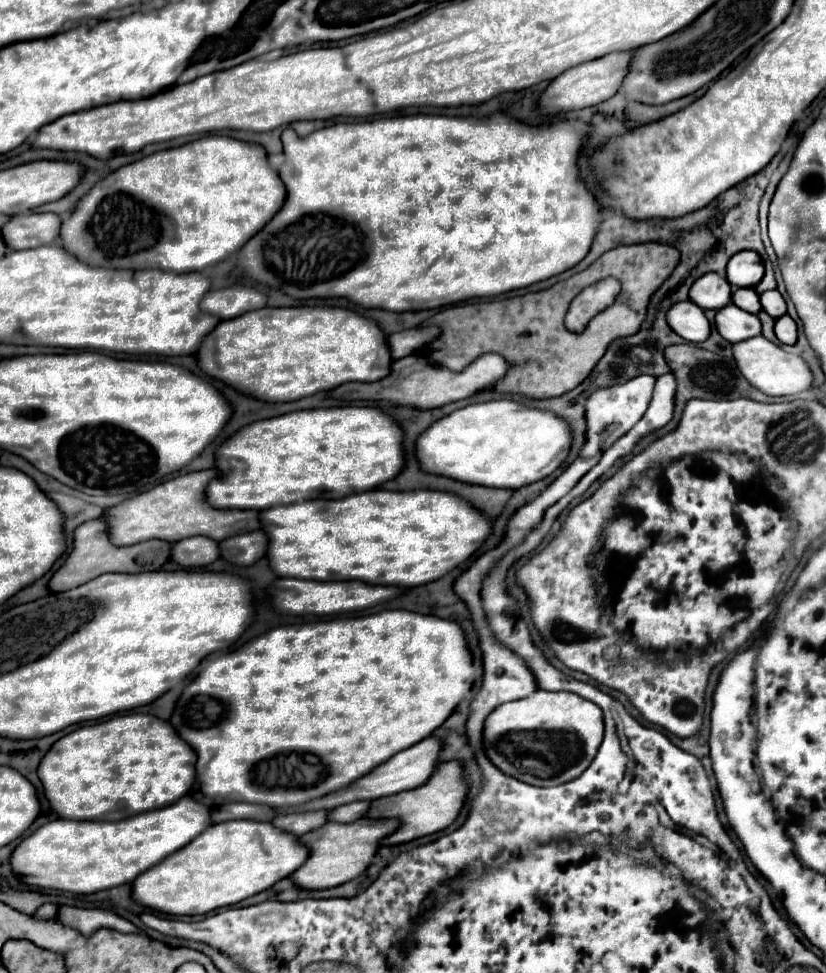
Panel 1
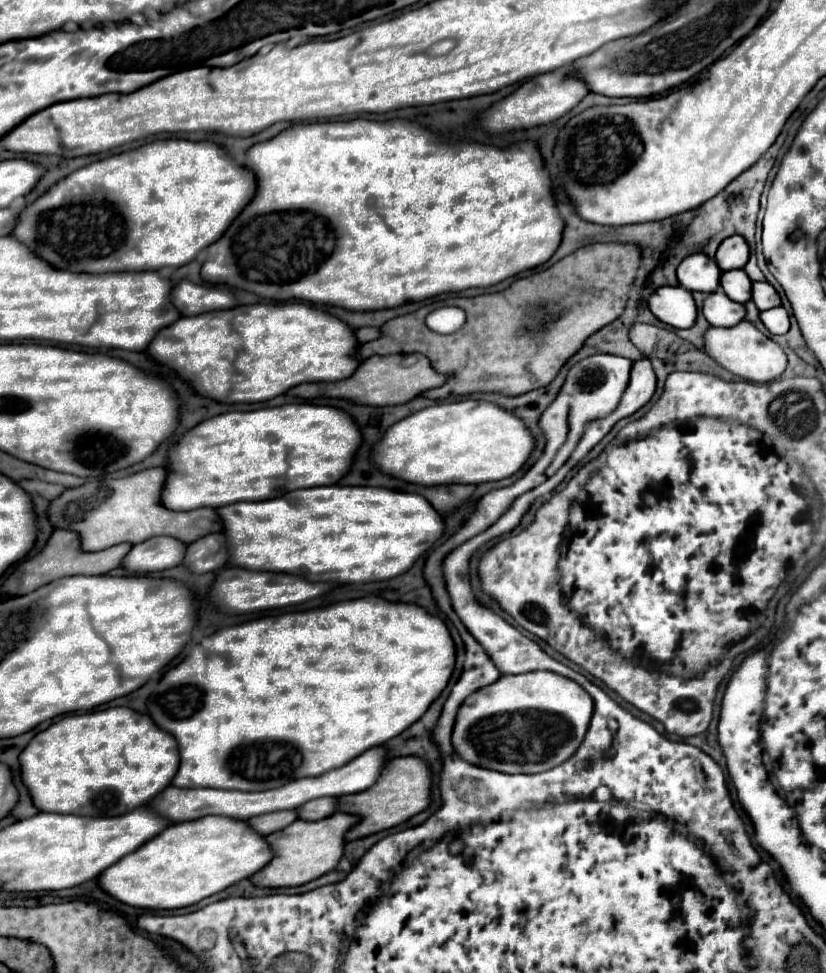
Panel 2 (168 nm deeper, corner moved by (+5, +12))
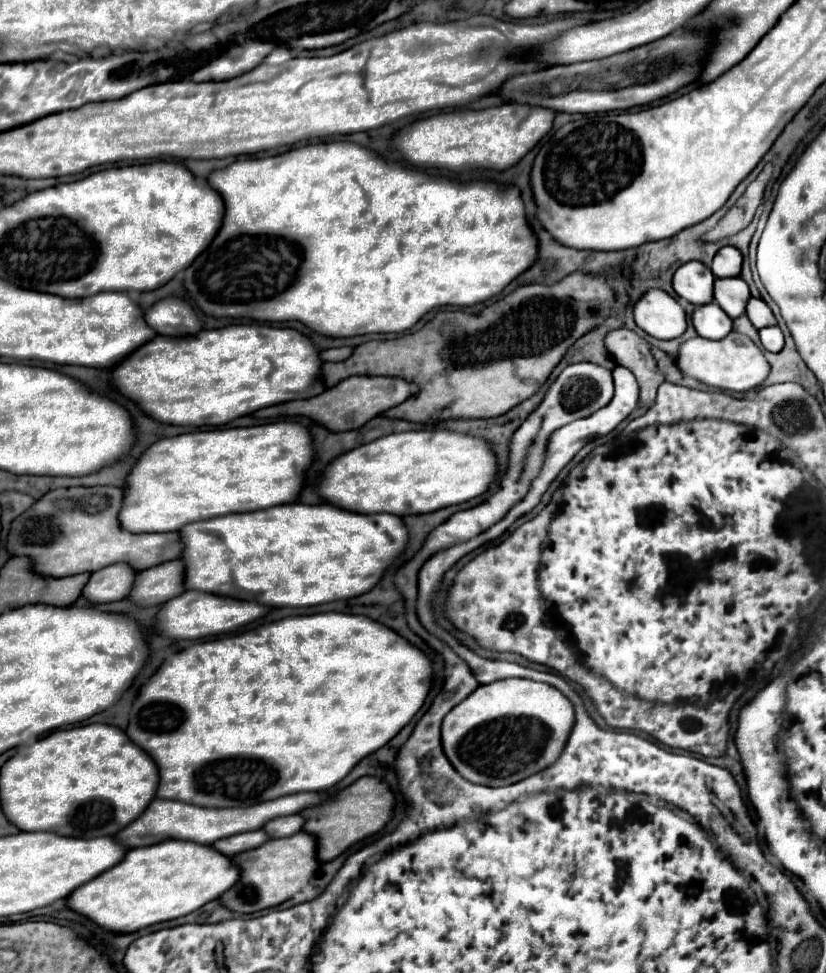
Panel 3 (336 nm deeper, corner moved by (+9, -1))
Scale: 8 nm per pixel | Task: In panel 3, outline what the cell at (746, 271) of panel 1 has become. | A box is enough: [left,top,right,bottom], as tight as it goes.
[712,247,742,277]

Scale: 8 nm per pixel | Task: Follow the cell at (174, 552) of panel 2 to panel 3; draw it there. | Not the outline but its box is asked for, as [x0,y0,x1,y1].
[82,563,136,603]

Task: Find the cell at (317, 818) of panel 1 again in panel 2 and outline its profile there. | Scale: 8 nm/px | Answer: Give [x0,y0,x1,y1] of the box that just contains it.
[248,810,298,836]

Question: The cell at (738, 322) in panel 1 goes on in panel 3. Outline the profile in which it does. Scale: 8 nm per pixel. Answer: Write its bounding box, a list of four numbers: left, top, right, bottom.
[692,301,732,339]

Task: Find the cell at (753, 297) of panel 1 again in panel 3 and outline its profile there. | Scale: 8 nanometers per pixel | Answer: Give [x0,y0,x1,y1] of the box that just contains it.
[714,277,750,319]

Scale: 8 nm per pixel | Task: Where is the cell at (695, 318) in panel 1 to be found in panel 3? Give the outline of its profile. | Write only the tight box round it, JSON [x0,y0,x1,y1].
[634,289,686,339]

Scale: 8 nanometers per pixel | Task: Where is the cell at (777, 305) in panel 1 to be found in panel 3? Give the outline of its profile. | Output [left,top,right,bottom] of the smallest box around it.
[746,299,776,329]

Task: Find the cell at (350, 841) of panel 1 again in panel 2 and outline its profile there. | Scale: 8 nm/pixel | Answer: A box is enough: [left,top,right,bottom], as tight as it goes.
[250,812,360,888]

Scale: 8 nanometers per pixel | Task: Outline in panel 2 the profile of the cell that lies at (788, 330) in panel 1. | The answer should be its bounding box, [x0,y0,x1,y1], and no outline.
[760,306,790,334]

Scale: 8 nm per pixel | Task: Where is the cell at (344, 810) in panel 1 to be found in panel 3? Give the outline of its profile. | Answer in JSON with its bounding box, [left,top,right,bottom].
[262,815,304,837]

